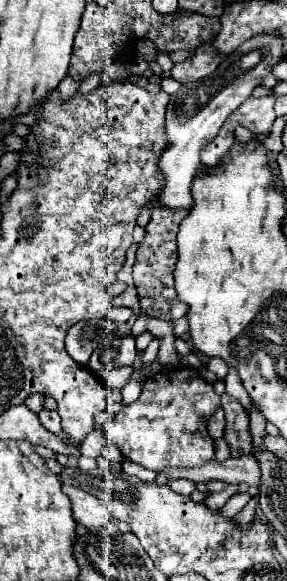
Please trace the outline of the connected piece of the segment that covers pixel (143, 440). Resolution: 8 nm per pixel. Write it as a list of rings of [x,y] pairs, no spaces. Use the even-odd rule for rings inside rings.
[[[165,369],[143,383],[141,397],[115,415],[115,423],[105,427],[105,437],[121,449],[125,459],[145,469],[199,467],[215,457],[215,439],[207,433],[207,421],[217,407],[221,407],[221,397],[197,371]]]

